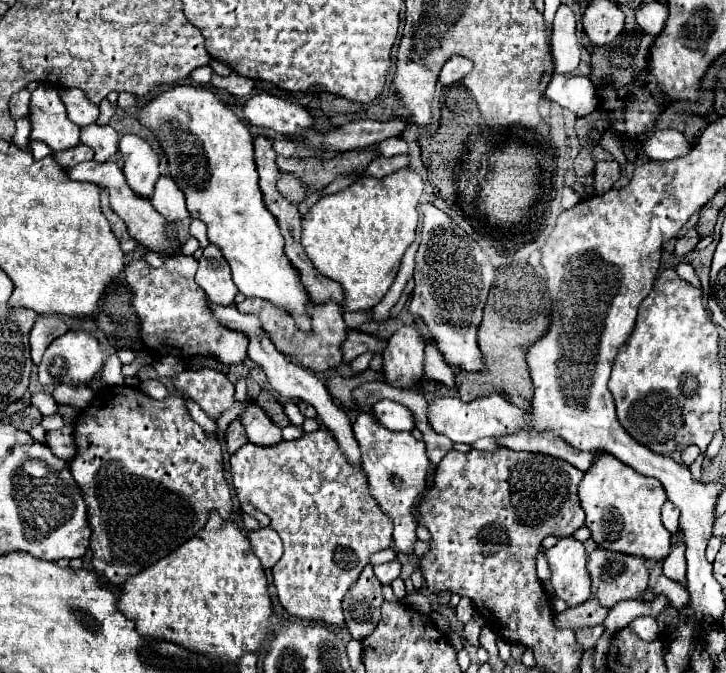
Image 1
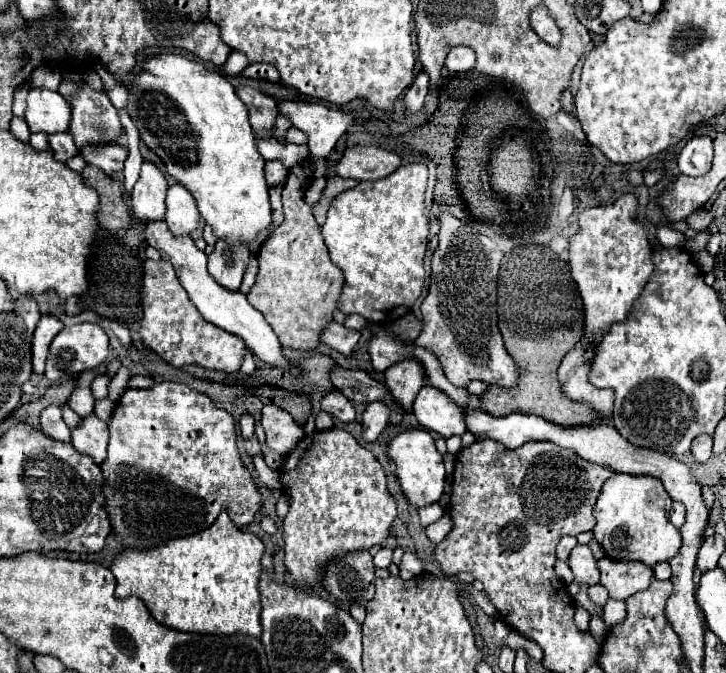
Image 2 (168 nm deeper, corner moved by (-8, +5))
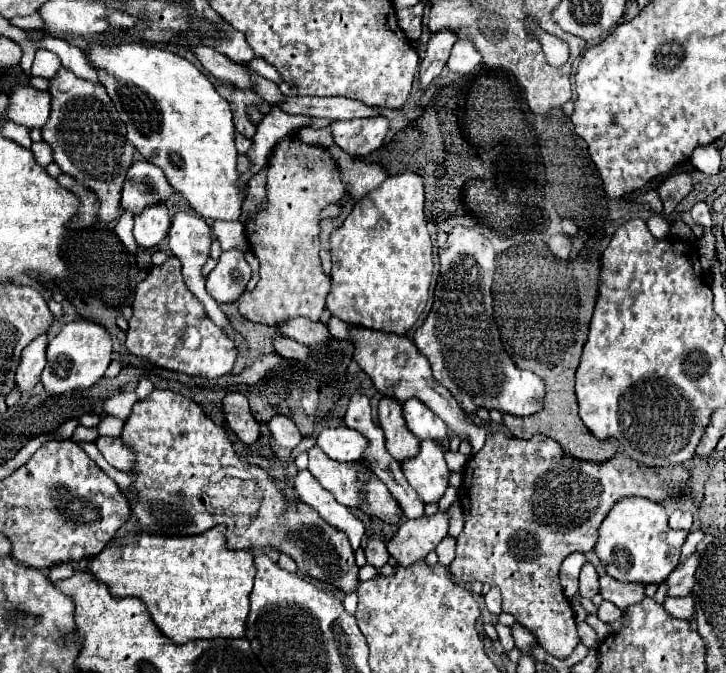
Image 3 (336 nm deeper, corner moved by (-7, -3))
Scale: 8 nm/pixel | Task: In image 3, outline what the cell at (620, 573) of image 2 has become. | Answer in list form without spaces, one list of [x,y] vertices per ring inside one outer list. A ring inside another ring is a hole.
[[[610,575],[600,577],[600,595],[614,603],[622,613],[628,605],[636,605],[644,599],[644,585],[638,583],[622,583],[612,579]]]

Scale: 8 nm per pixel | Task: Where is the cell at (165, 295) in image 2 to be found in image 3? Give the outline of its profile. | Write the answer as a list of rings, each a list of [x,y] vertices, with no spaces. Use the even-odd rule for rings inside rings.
[[[170,257],[164,265],[152,267],[148,277],[138,283],[132,301],[134,315],[126,333],[126,349],[134,357],[144,357],[150,363],[186,373],[216,379],[228,375],[236,361],[234,341],[206,317],[204,305],[184,285],[180,261]]]

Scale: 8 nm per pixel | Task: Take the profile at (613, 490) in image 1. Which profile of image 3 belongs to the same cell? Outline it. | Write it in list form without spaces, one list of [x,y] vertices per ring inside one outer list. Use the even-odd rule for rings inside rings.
[[[624,497],[602,521],[596,553],[606,567],[606,573],[614,579],[642,585],[660,585],[678,565],[680,549],[686,537],[688,533],[670,529],[668,513],[662,505],[642,497]]]

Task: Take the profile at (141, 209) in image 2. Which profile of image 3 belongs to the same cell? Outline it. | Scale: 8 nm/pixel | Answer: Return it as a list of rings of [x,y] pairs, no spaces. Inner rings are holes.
[[[162,203],[152,205],[134,217],[134,237],[136,243],[144,249],[156,247],[168,235],[168,229],[170,229],[170,217],[168,209]]]

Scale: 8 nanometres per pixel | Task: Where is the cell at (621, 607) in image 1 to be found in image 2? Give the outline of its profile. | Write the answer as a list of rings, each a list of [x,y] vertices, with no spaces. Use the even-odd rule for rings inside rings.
[[[609,599],[607,605],[603,607],[603,621],[605,621],[605,625],[611,629],[613,623],[619,623],[623,619],[625,619],[625,603]]]

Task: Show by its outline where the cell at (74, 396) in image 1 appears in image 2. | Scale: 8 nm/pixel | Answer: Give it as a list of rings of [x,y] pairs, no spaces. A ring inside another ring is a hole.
[[[99,375],[93,379],[91,383],[91,391],[95,399],[105,399],[107,397],[107,385],[109,385],[109,377],[107,375]]]

